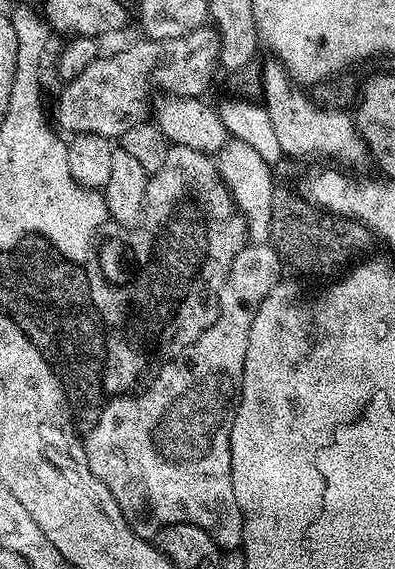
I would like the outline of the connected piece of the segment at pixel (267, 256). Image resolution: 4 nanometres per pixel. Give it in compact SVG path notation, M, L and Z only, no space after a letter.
M257 241L252 245L246 245L240 253L235 257L235 261L231 261L231 269L227 273L227 281L225 282L225 290L221 296L221 312L217 315L215 325L211 325L211 329L207 329L184 351L174 355L172 360L165 364L156 375L153 376L151 382L140 393L134 394L132 397L113 397L102 406L100 415L96 416L93 428L89 431L89 436L84 436L85 456L87 457L87 465L91 465L91 473L95 473L95 477L103 485L107 485L107 489L111 489L111 497L115 497L115 501L119 505L119 509L123 513L123 517L131 525L131 529L139 537L152 540L158 531L165 527L170 527L173 523L192 523L194 521L205 521L209 515L209 523L207 522L207 530L209 536L217 542L217 546L222 552L238 550L243 541L243 517L239 505L235 501L235 493L233 492L233 482L231 481L231 425L235 421L235 413L237 406L241 400L241 386L243 385L243 365L247 357L247 337L251 333L251 321L255 321L255 313L259 313L259 305L263 305L263 297L267 297L267 293L271 293L271 289L282 278L283 264L281 258L277 256L277 250L268 242Z

